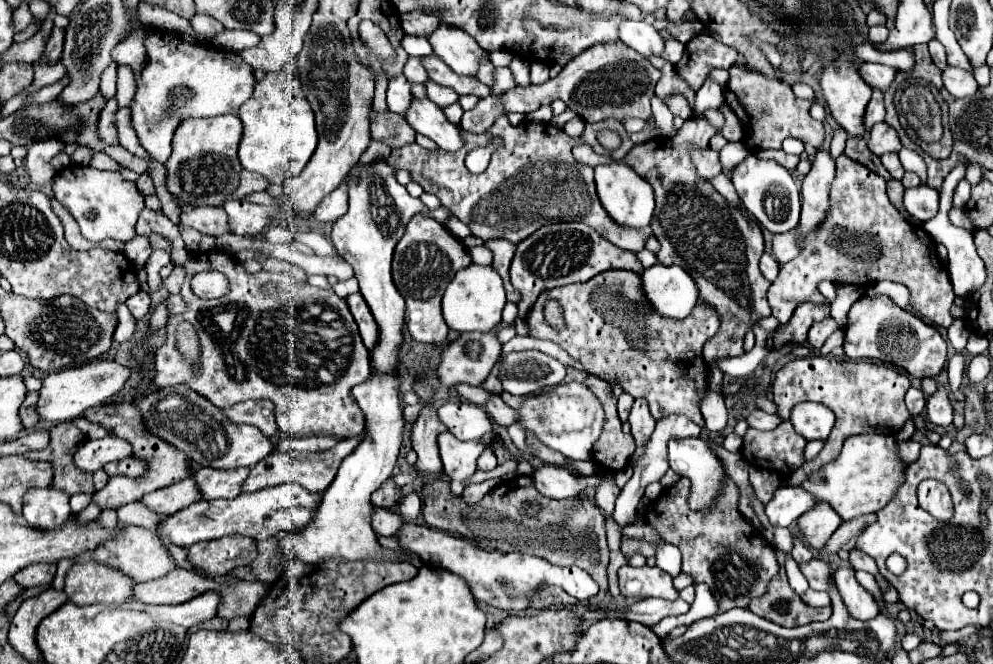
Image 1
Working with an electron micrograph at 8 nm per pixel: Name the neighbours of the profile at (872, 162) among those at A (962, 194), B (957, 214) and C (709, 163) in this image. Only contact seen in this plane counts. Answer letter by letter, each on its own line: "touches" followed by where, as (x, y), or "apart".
A: apart
B: apart
C: apart

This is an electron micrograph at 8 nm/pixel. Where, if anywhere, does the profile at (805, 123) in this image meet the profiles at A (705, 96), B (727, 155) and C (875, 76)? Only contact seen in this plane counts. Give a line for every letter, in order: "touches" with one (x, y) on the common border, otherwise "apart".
A: touches (723, 95)
B: touches (745, 146)
C: apart

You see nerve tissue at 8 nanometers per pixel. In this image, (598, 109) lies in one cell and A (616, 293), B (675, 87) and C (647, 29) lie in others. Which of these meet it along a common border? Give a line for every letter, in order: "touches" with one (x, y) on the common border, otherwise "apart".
A: apart
B: touches (650, 63)
C: touches (632, 48)

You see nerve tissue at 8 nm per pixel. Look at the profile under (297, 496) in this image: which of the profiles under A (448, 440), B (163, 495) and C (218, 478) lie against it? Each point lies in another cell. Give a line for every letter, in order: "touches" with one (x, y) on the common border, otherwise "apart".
A: apart
B: touches (182, 508)
C: touches (221, 498)

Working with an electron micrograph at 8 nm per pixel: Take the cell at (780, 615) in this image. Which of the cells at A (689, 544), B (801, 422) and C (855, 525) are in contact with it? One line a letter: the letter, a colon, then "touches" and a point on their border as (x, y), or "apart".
A: touches (770, 579)
B: apart
C: apart

